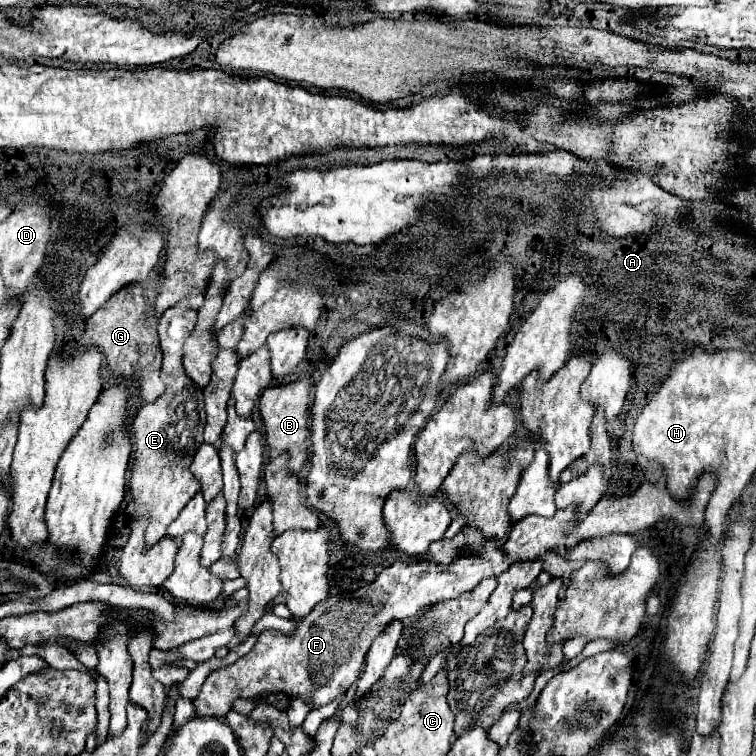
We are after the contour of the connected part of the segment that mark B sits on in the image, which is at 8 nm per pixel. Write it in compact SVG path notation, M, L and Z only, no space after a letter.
M310 379L286 383L286 385L272 385L260 397L260 413L262 413L264 425L266 425L266 443L276 453L290 451L288 467L290 467L290 471L296 471L296 473L304 469L304 463L310 453L308 437L310 437L310 405L312 405L310 393L312 393L312 387L314 387L314 383Z

